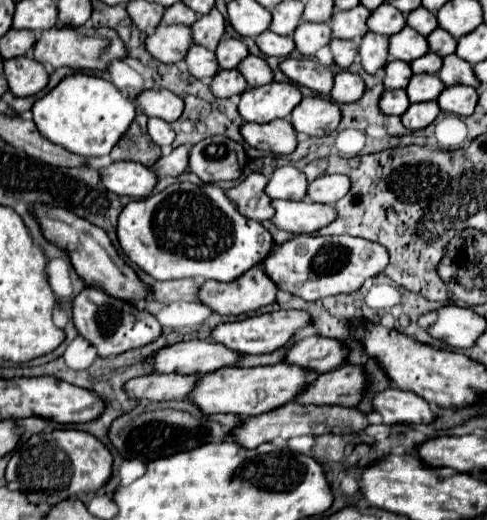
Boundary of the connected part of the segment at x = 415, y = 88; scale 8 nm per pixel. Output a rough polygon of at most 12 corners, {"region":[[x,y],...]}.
{"region":[[413,75],[411,103],[435,101],[445,83],[437,75]]}

